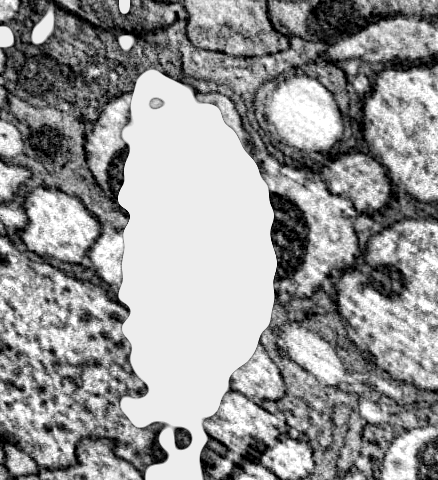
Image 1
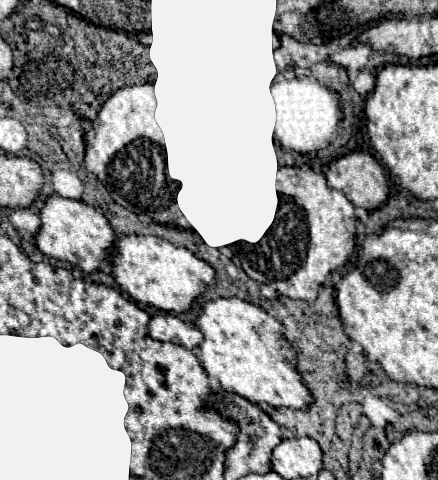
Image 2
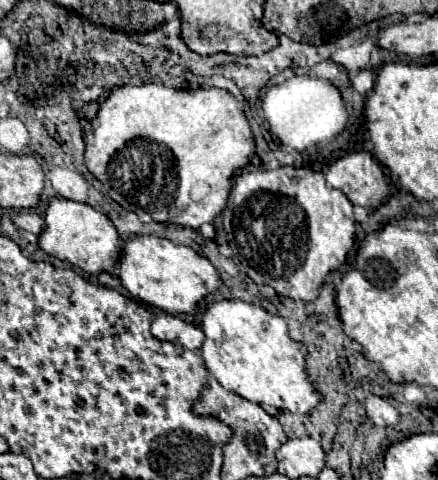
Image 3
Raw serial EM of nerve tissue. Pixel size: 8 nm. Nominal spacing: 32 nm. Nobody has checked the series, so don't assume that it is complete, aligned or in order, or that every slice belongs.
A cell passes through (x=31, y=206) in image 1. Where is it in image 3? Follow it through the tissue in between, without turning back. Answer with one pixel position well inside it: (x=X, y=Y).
(x=81, y=234)

